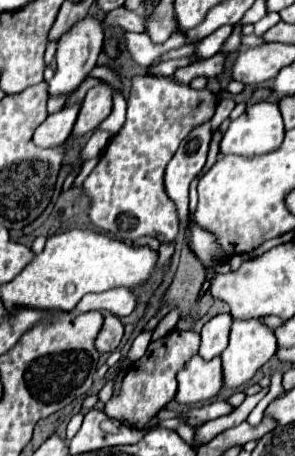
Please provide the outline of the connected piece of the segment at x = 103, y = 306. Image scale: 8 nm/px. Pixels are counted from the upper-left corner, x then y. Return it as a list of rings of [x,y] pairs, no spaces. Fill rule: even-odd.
[[[110,289],[104,293],[90,293],[86,297],[82,297],[82,301],[78,303],[78,307],[74,313],[86,313],[86,311],[110,311],[116,317],[126,317],[134,311],[136,307],[136,295],[130,289]]]

